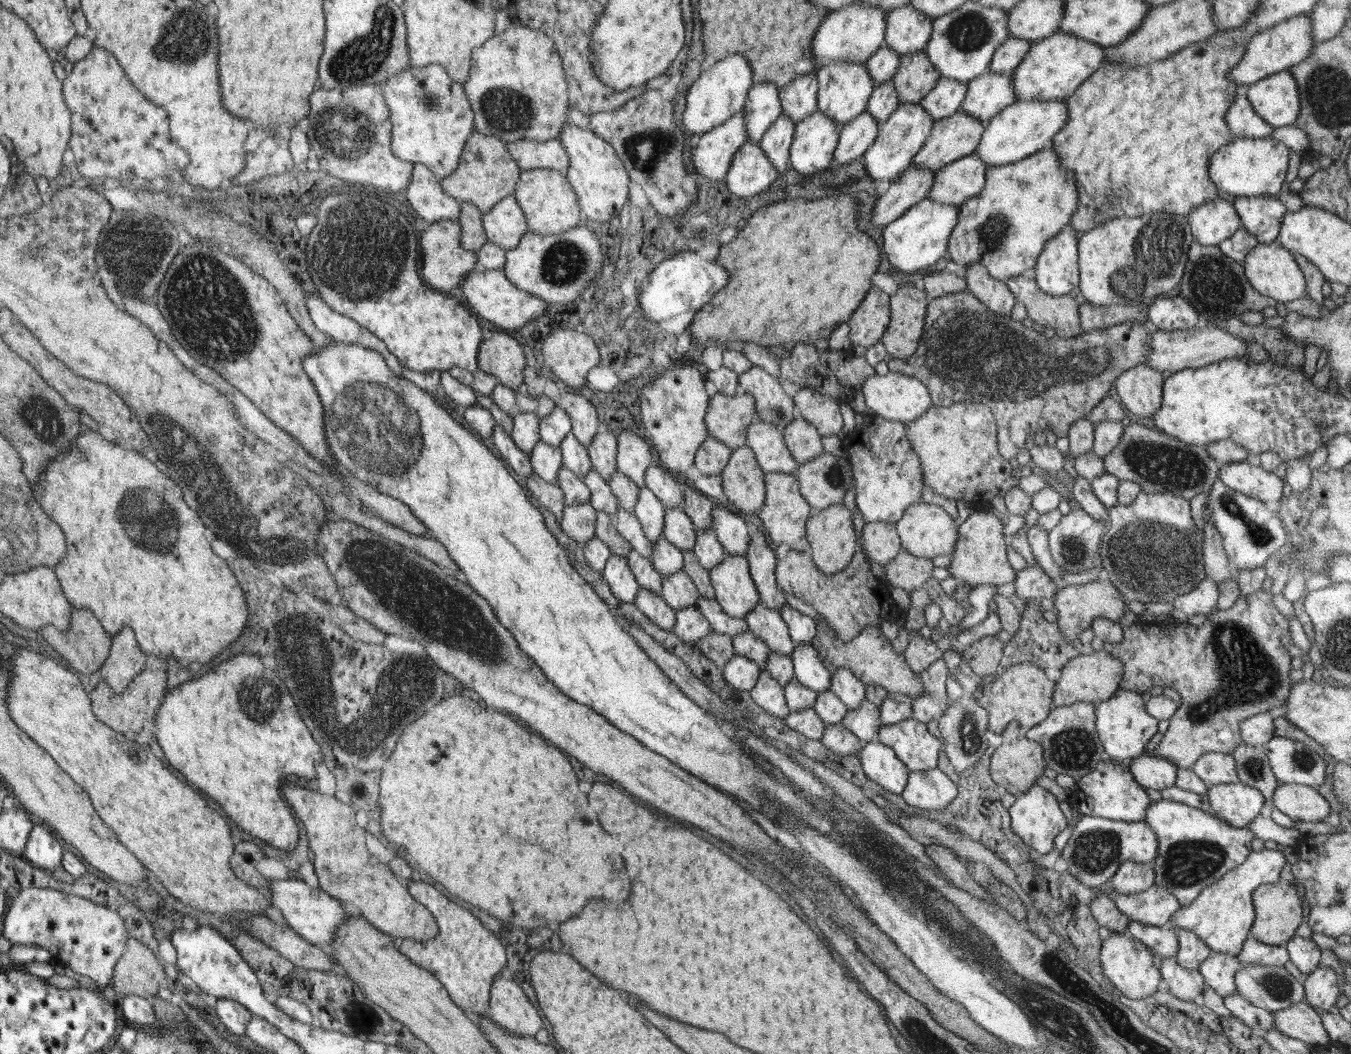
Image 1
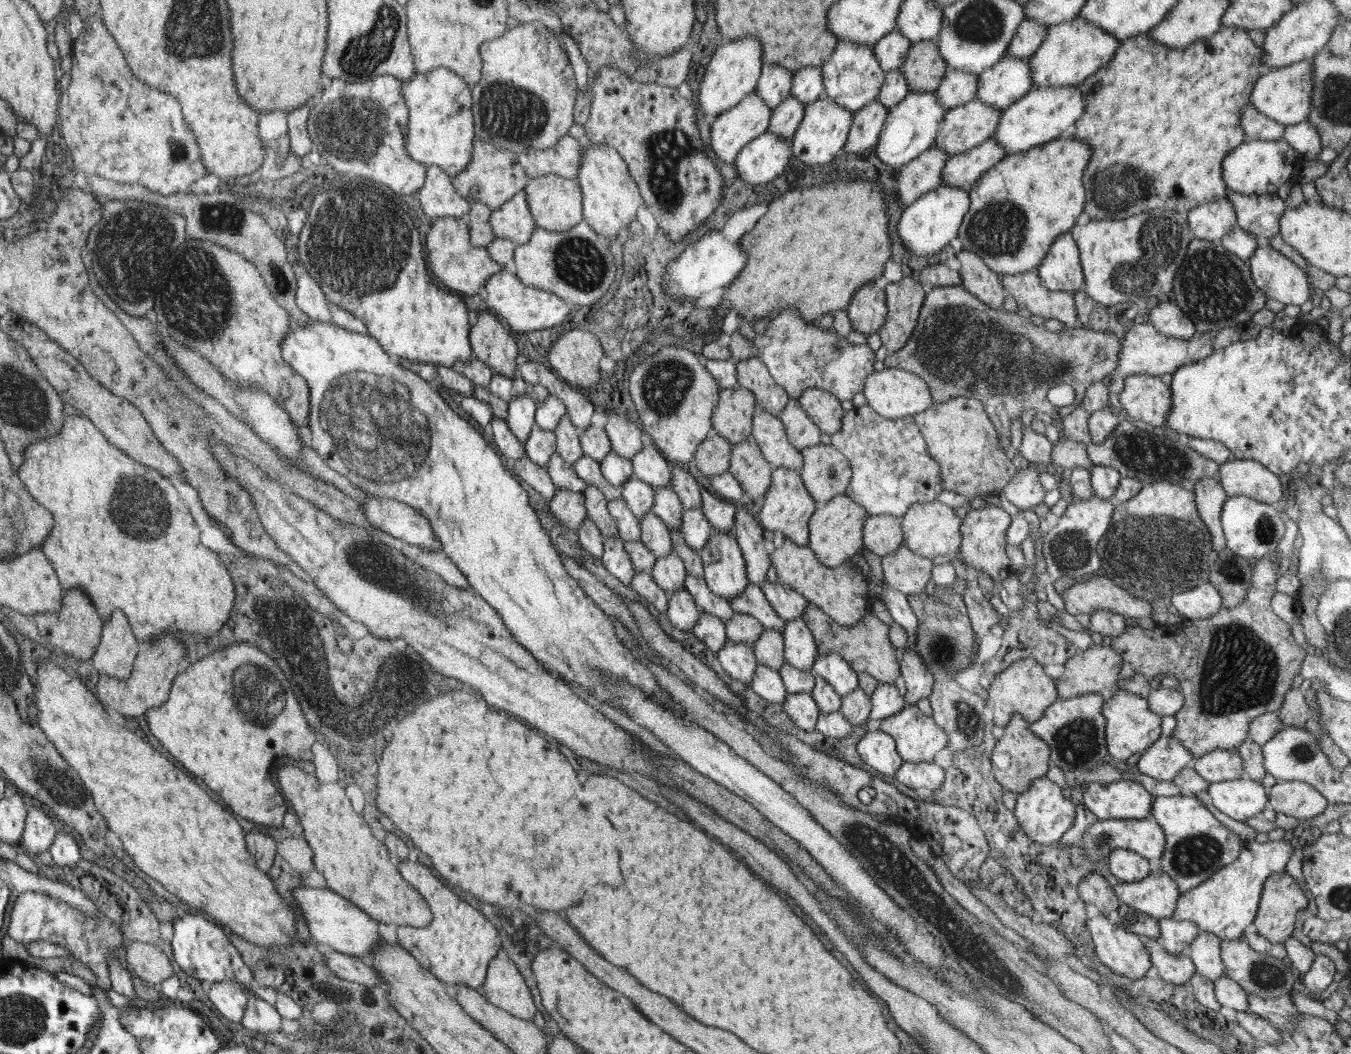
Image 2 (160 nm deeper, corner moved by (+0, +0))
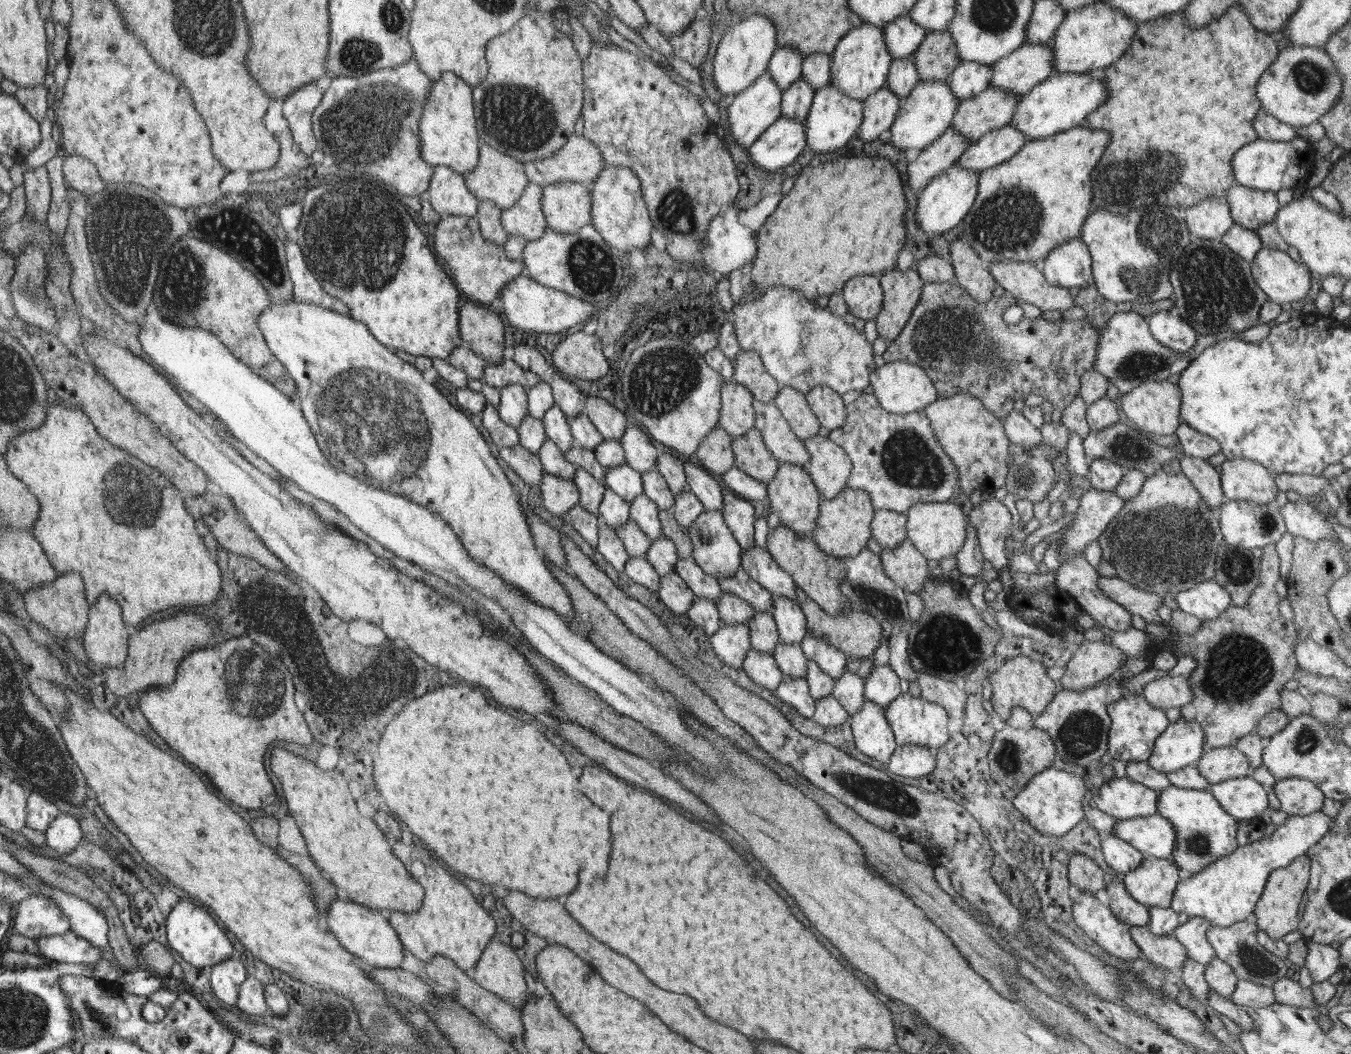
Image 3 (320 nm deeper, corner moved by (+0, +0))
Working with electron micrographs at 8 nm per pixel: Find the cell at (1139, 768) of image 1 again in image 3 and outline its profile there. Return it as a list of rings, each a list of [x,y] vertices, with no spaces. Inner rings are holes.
[[[1180,717],[1169,723],[1156,739],[1148,764],[1168,774],[1185,766],[1196,764],[1203,755],[1205,734],[1199,722]]]

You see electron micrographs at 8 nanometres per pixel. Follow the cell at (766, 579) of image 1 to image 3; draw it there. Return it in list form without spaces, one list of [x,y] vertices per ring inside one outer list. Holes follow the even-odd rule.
[[[721,489],[723,498],[724,520],[728,529],[734,534],[737,542],[740,542],[742,550],[752,550],[756,546],[754,540],[754,507],[747,499],[741,499],[734,493]]]

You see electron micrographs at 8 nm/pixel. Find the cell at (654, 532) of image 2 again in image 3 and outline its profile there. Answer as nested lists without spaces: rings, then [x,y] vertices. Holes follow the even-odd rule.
[[[640,493],[629,506],[629,518],[650,538],[651,542],[663,537],[659,508],[644,493]]]

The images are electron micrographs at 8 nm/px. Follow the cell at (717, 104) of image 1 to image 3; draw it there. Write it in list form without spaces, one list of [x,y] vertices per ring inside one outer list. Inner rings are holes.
[[[759,14],[737,18],[734,24],[727,28],[719,42],[714,56],[714,82],[723,97],[731,98],[739,95],[752,86],[768,69],[768,64],[777,50],[776,25],[773,20]]]

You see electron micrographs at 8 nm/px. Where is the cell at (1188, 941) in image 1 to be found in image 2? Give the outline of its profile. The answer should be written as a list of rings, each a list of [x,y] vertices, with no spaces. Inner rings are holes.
[[[1163,918],[1158,924],[1160,929],[1158,941],[1170,954],[1188,953],[1189,944],[1195,940],[1199,931],[1195,922]]]

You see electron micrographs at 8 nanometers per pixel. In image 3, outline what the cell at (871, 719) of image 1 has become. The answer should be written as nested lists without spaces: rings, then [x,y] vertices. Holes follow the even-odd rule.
[[[844,671],[839,679],[835,680],[831,695],[842,703],[842,706],[852,716],[865,701],[864,680],[857,674]]]

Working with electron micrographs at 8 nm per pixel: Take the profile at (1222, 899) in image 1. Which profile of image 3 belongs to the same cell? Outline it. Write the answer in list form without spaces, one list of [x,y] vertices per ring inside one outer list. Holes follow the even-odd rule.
[[[1322,811],[1308,816],[1289,816],[1270,836],[1257,836],[1251,843],[1217,858],[1199,873],[1182,877],[1174,891],[1171,909],[1184,913],[1186,917],[1205,918],[1211,926],[1219,927],[1252,918],[1269,874],[1292,864],[1295,858],[1306,855],[1308,849],[1330,830],[1330,819]]]

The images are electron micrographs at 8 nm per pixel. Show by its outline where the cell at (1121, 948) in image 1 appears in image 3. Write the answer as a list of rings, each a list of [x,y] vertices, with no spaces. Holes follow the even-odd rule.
[[[1084,890],[1072,901],[1071,916],[1078,929],[1083,930],[1108,954],[1123,959],[1142,956],[1131,937],[1130,926],[1122,922],[1109,906]]]

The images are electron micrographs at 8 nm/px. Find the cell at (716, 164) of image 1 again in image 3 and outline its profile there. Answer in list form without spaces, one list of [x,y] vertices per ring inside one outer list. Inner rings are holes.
[[[766,71],[752,86],[748,86],[744,92],[729,100],[728,134],[732,134],[734,140],[742,147],[750,147],[782,116],[781,101],[782,91],[772,80],[770,72]]]

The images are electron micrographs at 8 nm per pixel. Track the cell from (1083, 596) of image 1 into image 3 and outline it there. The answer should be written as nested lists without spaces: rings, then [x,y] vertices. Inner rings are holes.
[[[1100,577],[1098,586],[1104,596],[1124,606],[1132,616],[1138,615],[1146,622],[1159,621],[1158,609],[1163,604],[1163,597],[1140,590],[1120,577]]]

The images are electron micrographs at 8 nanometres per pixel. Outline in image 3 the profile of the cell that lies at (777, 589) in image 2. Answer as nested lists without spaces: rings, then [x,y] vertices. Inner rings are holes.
[[[756,545],[752,550],[743,550],[741,568],[766,588],[770,595],[797,602],[797,585],[790,574],[776,564],[767,548]]]

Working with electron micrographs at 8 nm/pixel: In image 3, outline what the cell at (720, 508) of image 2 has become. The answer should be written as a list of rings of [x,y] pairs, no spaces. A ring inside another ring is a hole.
[[[690,461],[683,463],[688,490],[692,491],[703,504],[706,511],[717,510],[721,512],[723,498],[721,488],[716,479],[702,466],[694,465]]]

